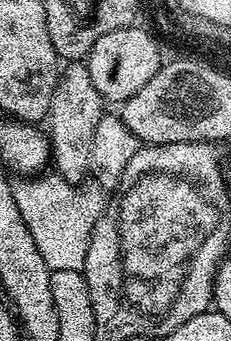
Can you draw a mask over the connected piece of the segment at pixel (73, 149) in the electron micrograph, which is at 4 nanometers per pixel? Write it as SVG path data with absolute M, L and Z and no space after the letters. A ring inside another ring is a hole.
M72 62L61 71L60 80L50 102L46 135L50 141L50 164L56 167L55 175L76 186L83 176L89 175L90 153L94 143L94 130L106 114L106 101L98 94L94 81L90 78L87 63Z

